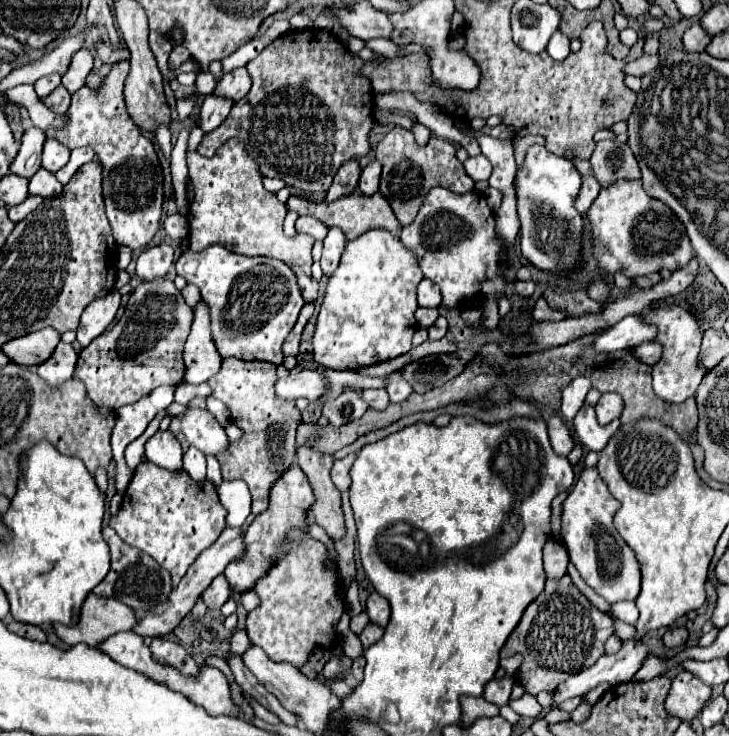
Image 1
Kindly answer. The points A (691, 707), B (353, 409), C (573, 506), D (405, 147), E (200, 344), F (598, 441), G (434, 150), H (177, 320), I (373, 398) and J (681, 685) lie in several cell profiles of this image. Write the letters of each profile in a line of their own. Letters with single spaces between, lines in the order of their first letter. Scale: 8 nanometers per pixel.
A J
B
C
D G
E
F
H
I

